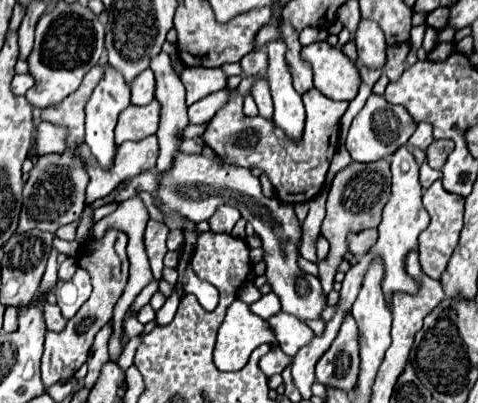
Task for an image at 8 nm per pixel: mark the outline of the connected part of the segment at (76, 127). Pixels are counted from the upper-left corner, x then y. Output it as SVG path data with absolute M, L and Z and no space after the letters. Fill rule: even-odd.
M103 66L91 68L89 74L83 78L81 86L73 94L69 94L55 106L47 106L41 114L41 118L47 122L67 126L71 146L83 142L83 106L87 104L87 98L91 96L95 82L99 82L99 74L103 74Z

